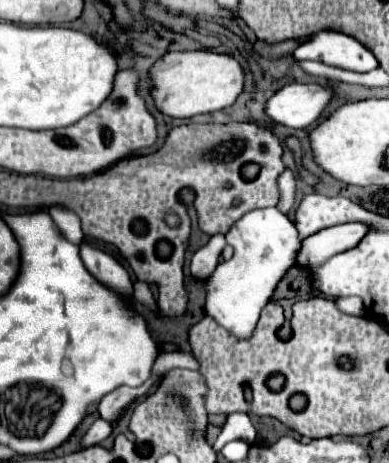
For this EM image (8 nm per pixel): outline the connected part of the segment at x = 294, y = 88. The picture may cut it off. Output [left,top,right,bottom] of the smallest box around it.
[266,82,332,128]

